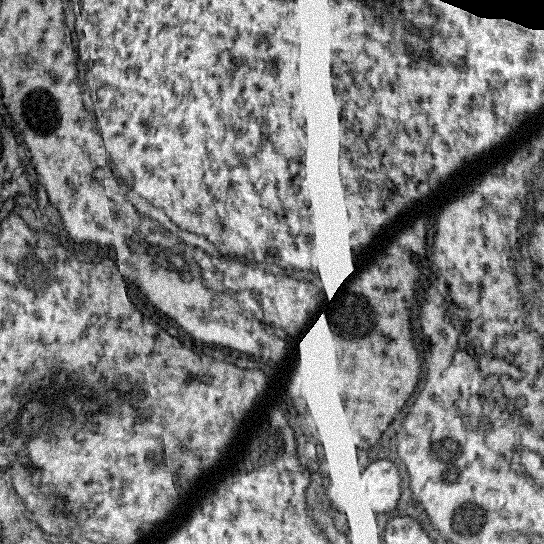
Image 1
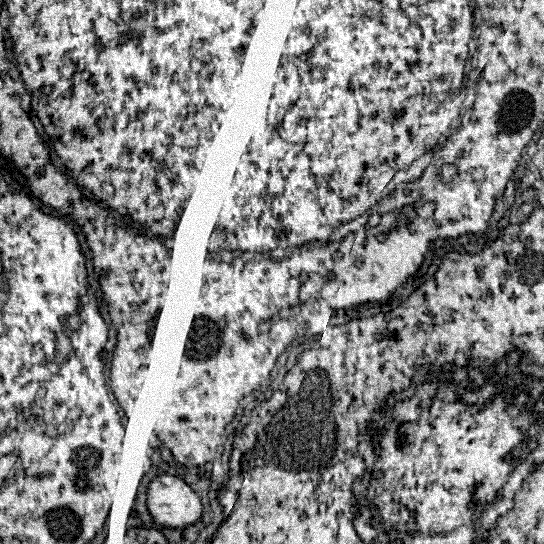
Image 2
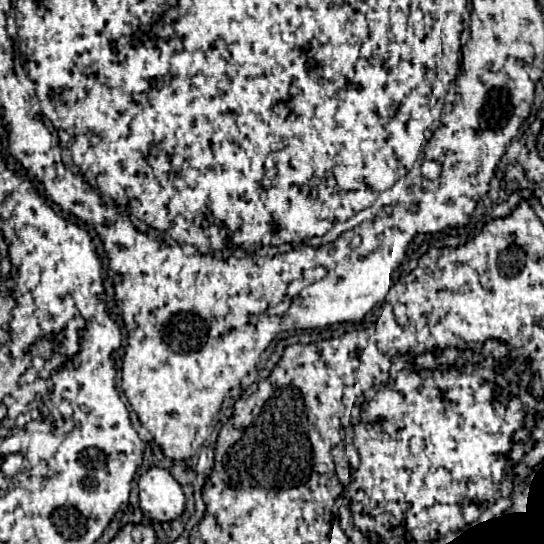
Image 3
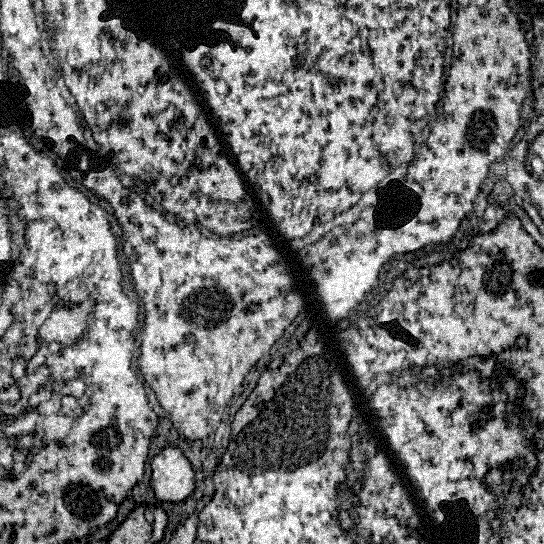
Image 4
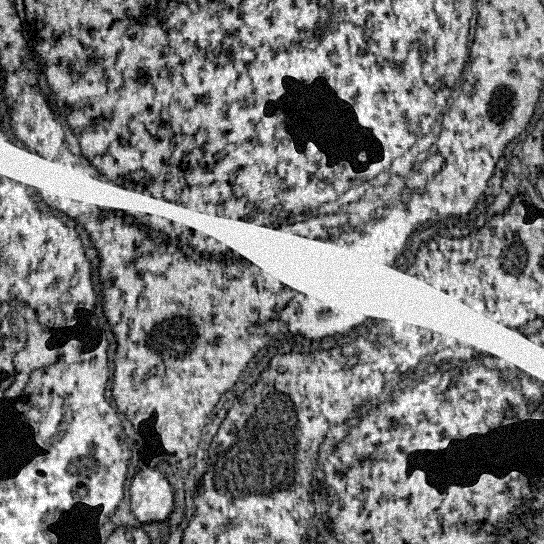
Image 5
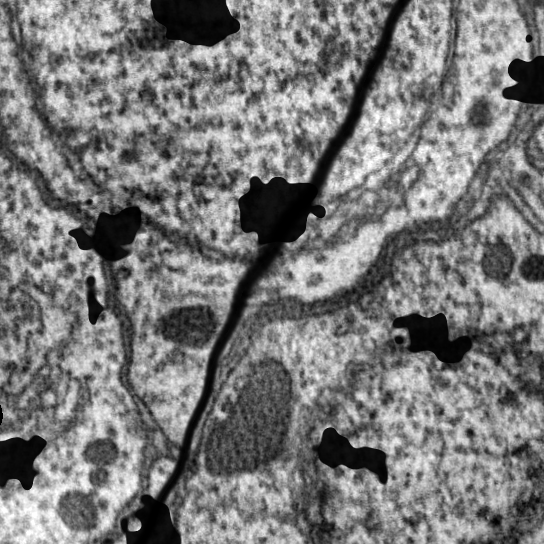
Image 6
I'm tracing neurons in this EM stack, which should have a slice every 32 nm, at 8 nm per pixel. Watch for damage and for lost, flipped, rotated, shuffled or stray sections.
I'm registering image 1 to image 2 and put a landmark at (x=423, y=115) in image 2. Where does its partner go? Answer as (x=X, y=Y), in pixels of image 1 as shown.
(x=121, y=123)

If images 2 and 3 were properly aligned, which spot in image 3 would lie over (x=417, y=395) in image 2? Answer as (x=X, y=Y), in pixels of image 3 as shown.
(x=398, y=391)

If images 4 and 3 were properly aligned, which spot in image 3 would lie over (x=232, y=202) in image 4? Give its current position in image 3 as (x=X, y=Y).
(x=216, y=222)

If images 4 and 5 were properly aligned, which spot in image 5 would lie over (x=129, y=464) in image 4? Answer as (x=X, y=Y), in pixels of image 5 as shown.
(x=109, y=489)

